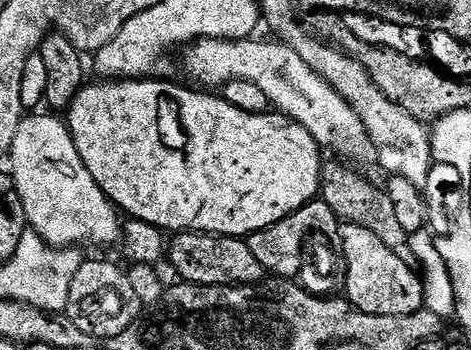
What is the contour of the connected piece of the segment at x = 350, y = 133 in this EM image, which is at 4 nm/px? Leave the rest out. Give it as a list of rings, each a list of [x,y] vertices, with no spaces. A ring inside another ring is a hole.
[[[200,38],[182,51],[183,66],[188,76],[196,78],[200,82],[198,85],[203,88],[222,88],[229,80],[249,80],[249,84],[257,84],[257,88],[269,96],[271,106],[305,127],[320,147],[327,149],[328,146],[344,154],[339,155],[344,159],[352,158],[347,159],[352,163],[372,161],[375,149],[365,132],[365,124],[361,124],[350,104],[321,75],[313,72],[313,68],[309,68],[309,64],[305,64],[305,60],[293,52],[293,48],[278,40],[255,41]]]

